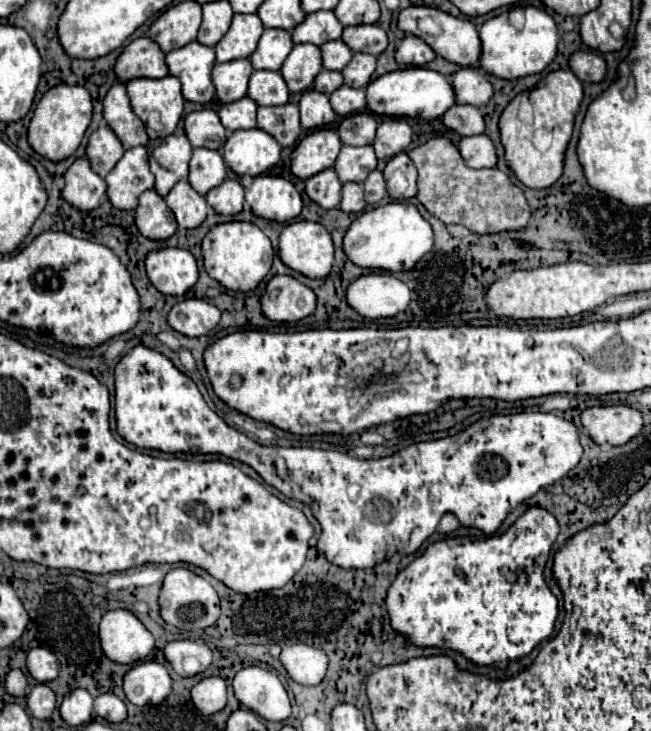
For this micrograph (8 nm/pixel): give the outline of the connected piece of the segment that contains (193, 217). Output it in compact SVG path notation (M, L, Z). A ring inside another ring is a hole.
M181 180L165 196L167 206L173 210L181 228L197 228L207 216L207 200L187 180Z

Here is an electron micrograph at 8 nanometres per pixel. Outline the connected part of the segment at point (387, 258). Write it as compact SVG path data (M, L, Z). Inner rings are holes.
M389 202L385 206L377 206L363 212L359 218L351 222L343 238L343 252L353 264L361 268L389 270L389 272L411 270L415 262L431 250L431 246L433 246L433 230L429 222L419 214L419 210L413 204L401 204L401 202Z

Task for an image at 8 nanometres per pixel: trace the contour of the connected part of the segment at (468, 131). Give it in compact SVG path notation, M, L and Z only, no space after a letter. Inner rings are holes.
M455 104L455 108L449 108L443 116L443 124L461 136L475 136L485 132L485 120L481 110L463 104Z

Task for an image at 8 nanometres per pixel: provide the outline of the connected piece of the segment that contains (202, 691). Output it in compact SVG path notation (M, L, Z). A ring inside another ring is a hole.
M219 676L203 678L191 688L191 702L203 714L215 714L227 704L227 686Z

